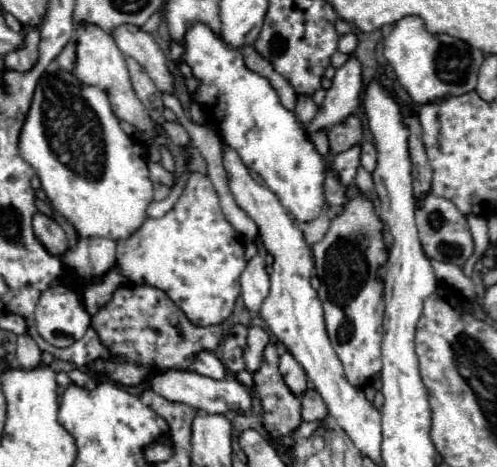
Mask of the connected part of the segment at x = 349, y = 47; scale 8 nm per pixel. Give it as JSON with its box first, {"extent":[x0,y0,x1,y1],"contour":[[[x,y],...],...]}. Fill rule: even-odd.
{"extent":[339,32,357,54],"contour":[[[353,32],[341,36],[339,40],[339,50],[345,52],[345,54],[353,54],[355,52],[355,46],[357,46],[357,36]]]}

